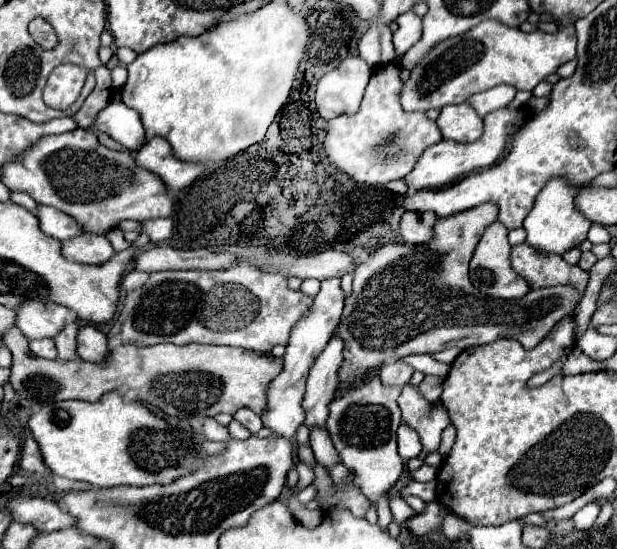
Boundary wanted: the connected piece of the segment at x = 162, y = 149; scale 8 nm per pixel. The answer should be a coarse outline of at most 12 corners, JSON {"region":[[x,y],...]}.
{"region":[[162,137],[136,153],[140,167],[170,191],[188,187],[206,169],[178,161]]}

